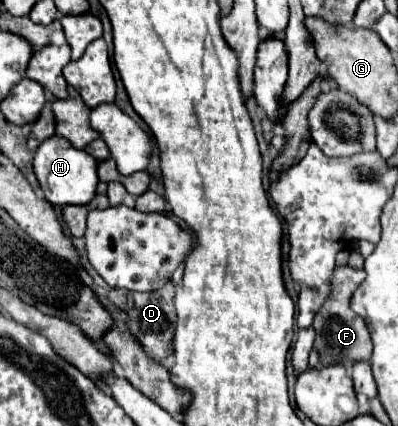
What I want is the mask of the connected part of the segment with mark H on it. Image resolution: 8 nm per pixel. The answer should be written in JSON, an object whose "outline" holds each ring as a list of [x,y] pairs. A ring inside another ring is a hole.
{"outline":[[[53,135],[39,145],[33,161],[33,169],[39,179],[39,185],[47,201],[53,205],[87,205],[95,197],[95,189],[99,183],[97,165],[99,161],[93,161],[89,153],[75,149],[65,137],[59,135]]]}

